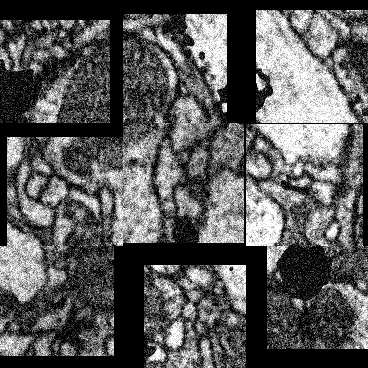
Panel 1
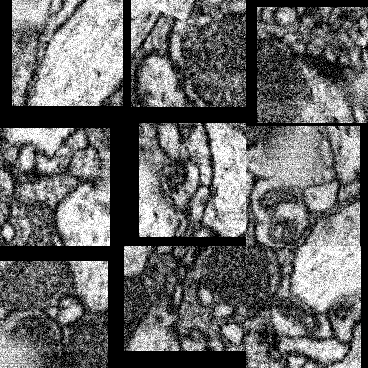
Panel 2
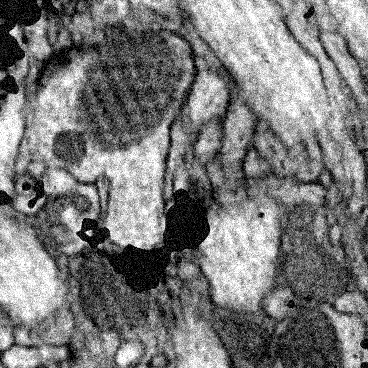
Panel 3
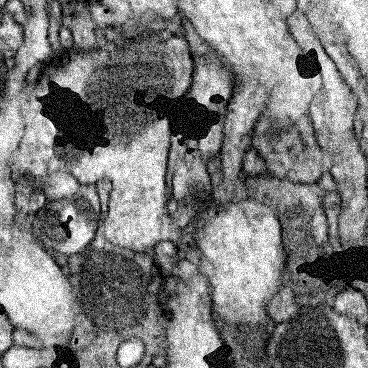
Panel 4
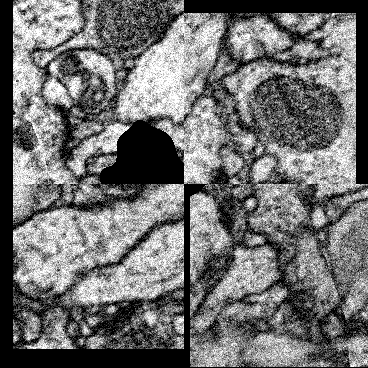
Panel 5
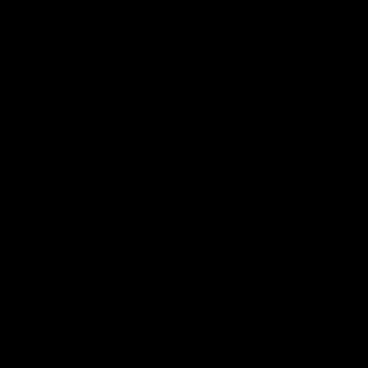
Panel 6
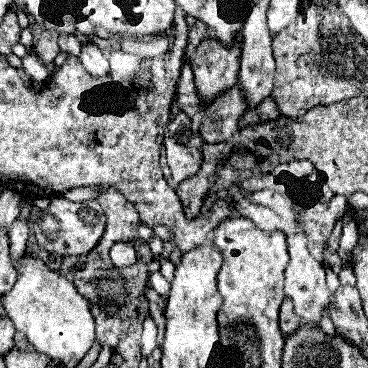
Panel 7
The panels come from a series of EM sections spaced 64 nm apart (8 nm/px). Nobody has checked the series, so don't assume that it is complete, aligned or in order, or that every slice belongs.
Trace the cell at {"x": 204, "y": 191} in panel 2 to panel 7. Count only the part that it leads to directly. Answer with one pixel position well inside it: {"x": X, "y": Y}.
{"x": 345, "y": 140}

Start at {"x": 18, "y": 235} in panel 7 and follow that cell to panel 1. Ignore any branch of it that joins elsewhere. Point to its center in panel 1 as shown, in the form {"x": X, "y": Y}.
{"x": 37, "y": 184}

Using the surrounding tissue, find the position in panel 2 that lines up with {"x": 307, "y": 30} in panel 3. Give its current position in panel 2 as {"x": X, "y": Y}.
{"x": 61, "y": 6}

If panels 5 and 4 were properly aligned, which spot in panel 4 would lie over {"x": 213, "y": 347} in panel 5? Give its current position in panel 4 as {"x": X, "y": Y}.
{"x": 274, "y": 41}

